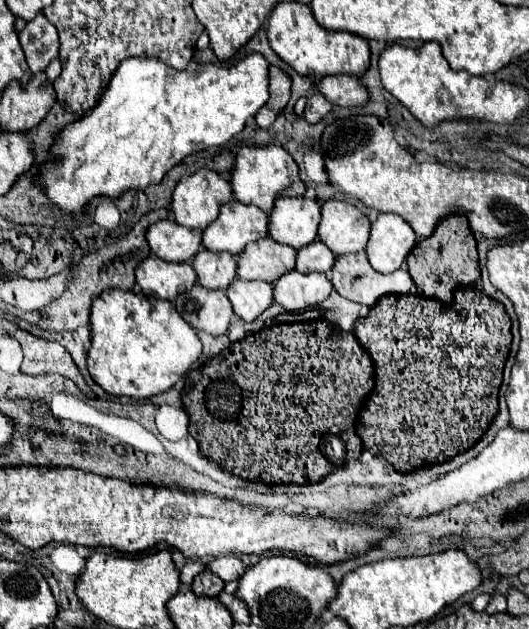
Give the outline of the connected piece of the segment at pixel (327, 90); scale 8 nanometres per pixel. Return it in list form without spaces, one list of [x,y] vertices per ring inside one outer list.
[[[352,75],[322,77],[318,83],[314,83],[314,91],[322,93],[332,105],[340,107],[362,105],[368,99],[366,87],[360,83],[360,79]]]

